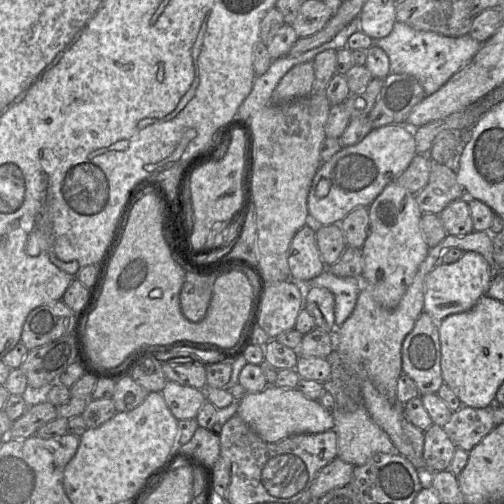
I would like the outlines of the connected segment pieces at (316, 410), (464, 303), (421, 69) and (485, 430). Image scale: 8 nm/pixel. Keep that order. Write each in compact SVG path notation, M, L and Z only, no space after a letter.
M268 385L259 393L246 393L236 412L264 441L274 443L297 434L316 434L334 429L334 418L318 400L311 400L296 388Z
M474 251L464 252L454 263L436 265L424 278L423 311L440 322L449 315L471 309L486 295L494 275L494 269L486 259Z
M396 21L391 33L374 40L374 44L388 55L390 73L412 75L420 82L425 95L428 96L440 89L457 71L468 64L483 43L469 34L450 37L432 31L417 30Z
M461 406L442 428L456 448L469 453L495 426L492 406Z

